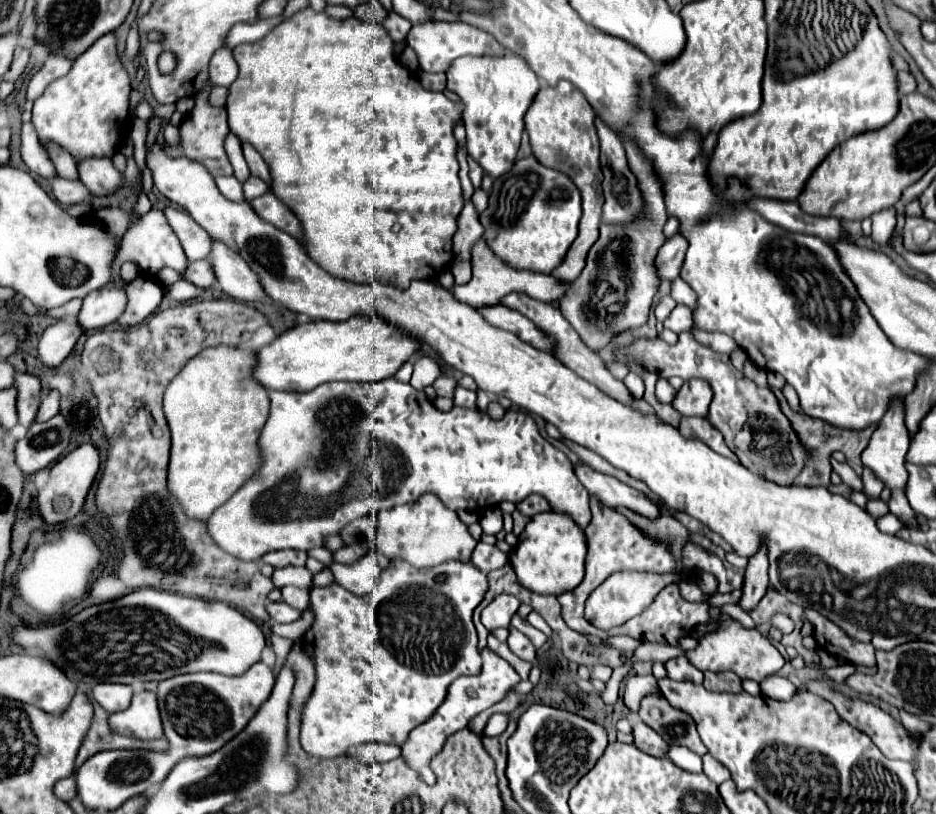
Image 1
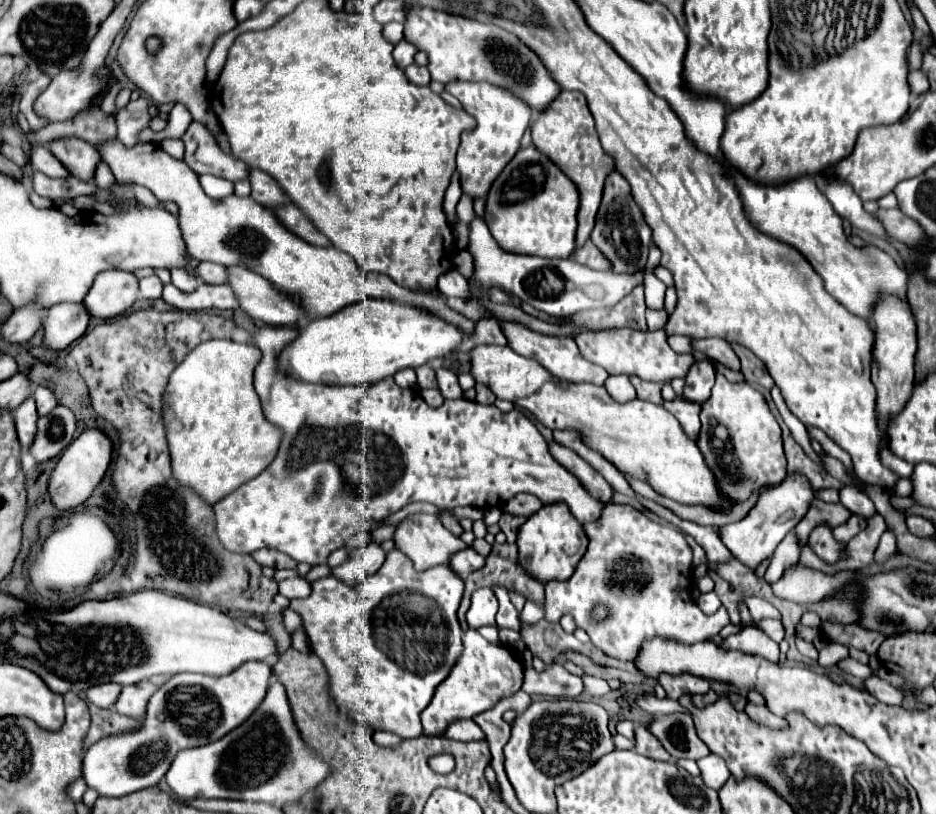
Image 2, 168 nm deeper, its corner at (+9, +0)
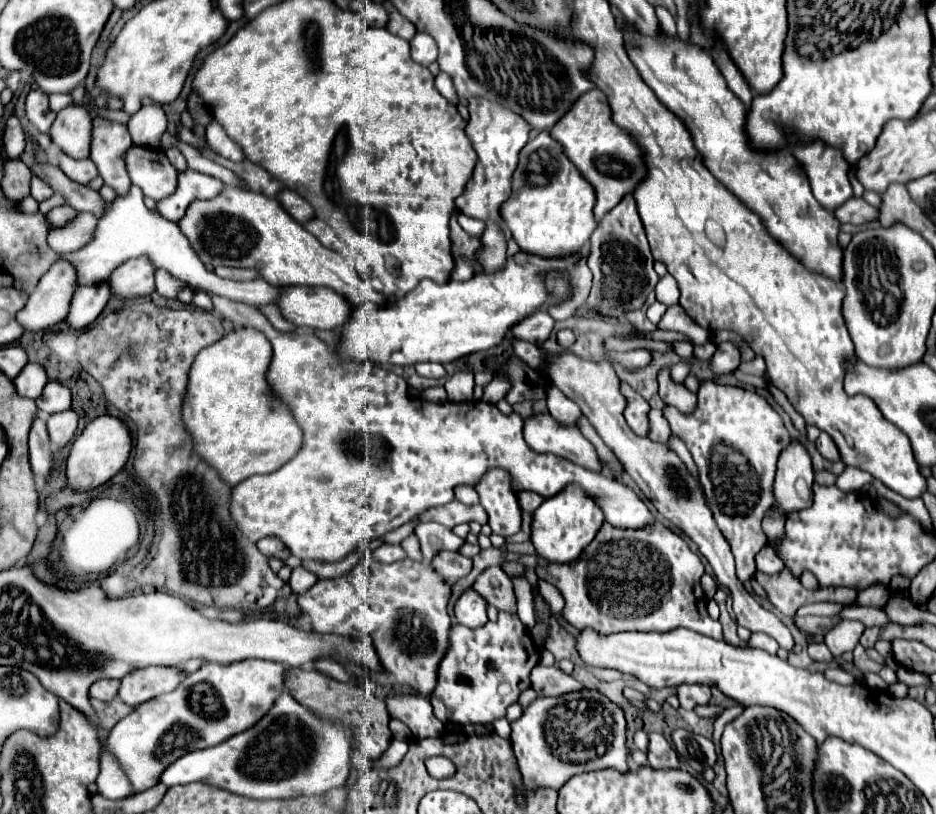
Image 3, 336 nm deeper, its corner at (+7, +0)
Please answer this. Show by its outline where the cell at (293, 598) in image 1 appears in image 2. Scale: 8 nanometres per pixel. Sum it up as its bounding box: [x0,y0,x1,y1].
[280,577,310,599]

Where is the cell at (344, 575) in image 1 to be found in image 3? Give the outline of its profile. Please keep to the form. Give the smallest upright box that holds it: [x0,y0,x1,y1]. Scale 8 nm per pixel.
[372,545,406,563]

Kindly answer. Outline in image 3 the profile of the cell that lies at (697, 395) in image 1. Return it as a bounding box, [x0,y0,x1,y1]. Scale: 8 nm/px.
[710,343,740,375]

